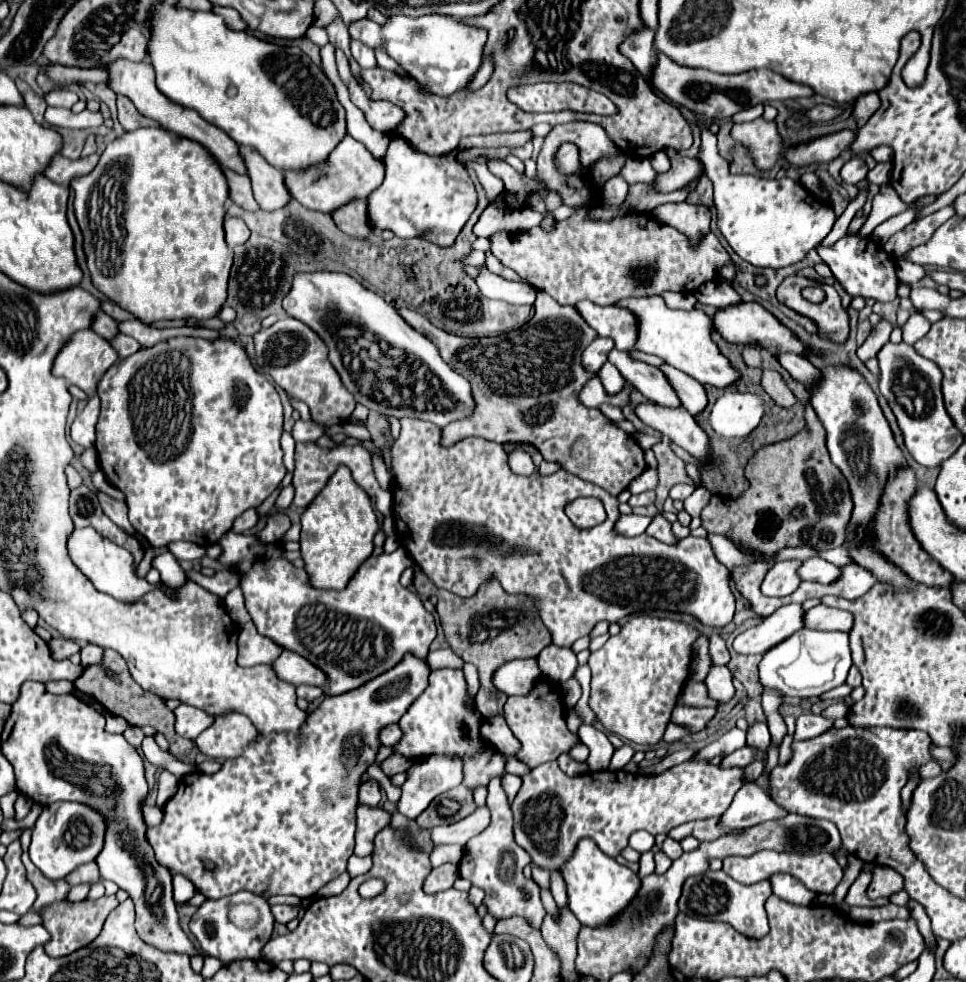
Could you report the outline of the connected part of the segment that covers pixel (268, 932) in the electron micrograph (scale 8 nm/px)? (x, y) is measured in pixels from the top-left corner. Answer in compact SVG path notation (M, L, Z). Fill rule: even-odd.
M238 892L234 896L226 896L226 898L220 898L220 900L206 900L198 910L196 914L192 916L190 920L190 932L196 936L200 948L204 950L204 954L212 956L212 958L218 958L222 964L230 964L234 960L244 960L244 958L250 958L250 960L260 960L260 954L262 954L262 948L264 944L270 940L272 936L272 930L274 930L274 916L270 912L270 904L266 898L262 896L254 896L250 892ZM242 900L250 900L254 902L260 912L262 912L262 920L260 924L248 932L248 930L240 930L236 928L234 924L228 922L228 910L232 904L236 902L242 902Z

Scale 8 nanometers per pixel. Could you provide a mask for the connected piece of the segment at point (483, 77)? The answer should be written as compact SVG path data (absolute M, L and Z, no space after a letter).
M484 60L484 64L480 66L480 70L478 70L478 74L476 74L476 80L472 82L470 88L480 88L480 86L490 78L490 74L492 74L492 64L490 64L488 60Z

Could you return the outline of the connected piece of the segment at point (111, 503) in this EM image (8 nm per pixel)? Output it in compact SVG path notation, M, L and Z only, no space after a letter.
M98 492L98 500L100 500L100 506L102 506L104 514L106 514L116 526L120 526L120 528L122 528L124 532L128 532L128 534L134 534L134 528L132 528L130 522L128 522L128 508L126 508L124 502L118 502L118 500L114 500L112 496L108 496L108 494L104 494L104 492Z

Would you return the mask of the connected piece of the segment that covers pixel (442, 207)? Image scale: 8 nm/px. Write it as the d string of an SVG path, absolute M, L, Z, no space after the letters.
M390 138L384 166L384 182L366 198L370 226L374 230L392 230L398 238L422 236L438 246L454 244L476 208L476 190L466 168L452 154L426 156L398 138Z

